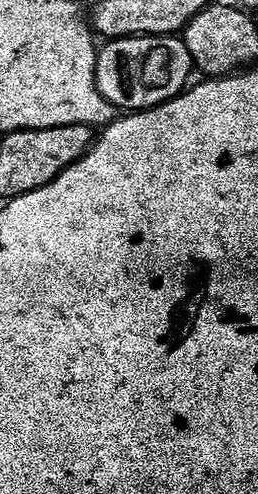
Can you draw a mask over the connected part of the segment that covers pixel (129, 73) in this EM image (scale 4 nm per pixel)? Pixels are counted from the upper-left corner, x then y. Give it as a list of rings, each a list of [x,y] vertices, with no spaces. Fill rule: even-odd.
[[[137,35],[107,42],[105,46],[99,50],[96,65],[98,88],[113,107],[126,113],[148,111],[175,99],[187,90],[190,74],[196,71],[185,38],[178,35]]]

